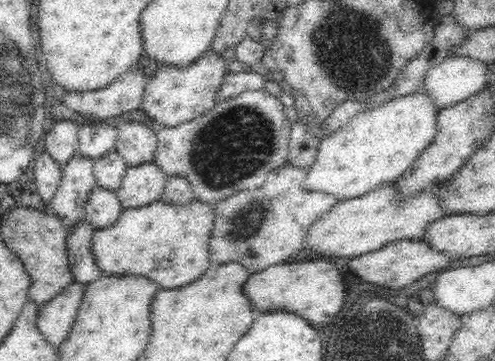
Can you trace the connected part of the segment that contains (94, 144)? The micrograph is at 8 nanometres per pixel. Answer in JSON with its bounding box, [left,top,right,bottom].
[77,124,117,162]

